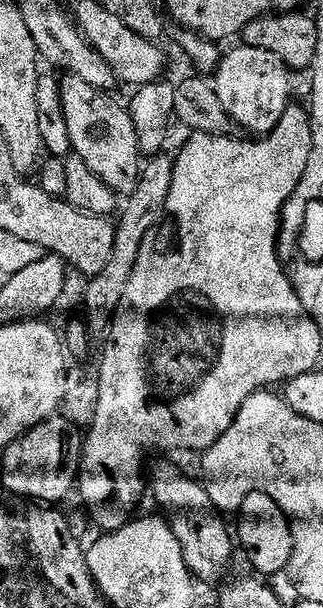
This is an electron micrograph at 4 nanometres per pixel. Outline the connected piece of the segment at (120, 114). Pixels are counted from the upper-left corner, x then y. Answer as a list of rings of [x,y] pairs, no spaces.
[[[64,75],[59,85],[61,92],[61,106],[65,108],[65,123],[69,126],[69,142],[71,151],[79,156],[105,186],[109,186],[120,197],[126,198],[139,181],[141,167],[141,153],[137,142],[137,130],[133,130],[133,118],[126,107],[123,108],[102,88],[89,86],[89,82],[81,82],[81,78]]]

